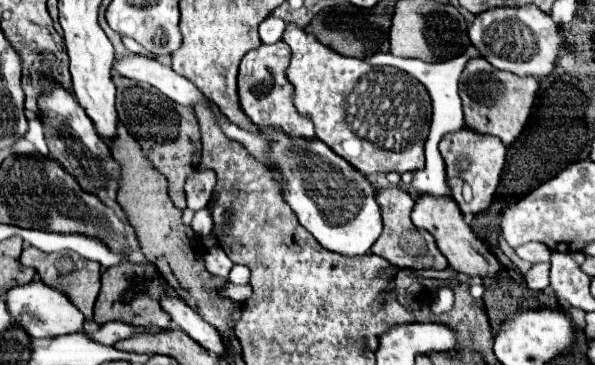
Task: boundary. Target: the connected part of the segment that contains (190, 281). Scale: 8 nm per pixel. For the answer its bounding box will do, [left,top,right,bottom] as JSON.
[112,123,240,341]

